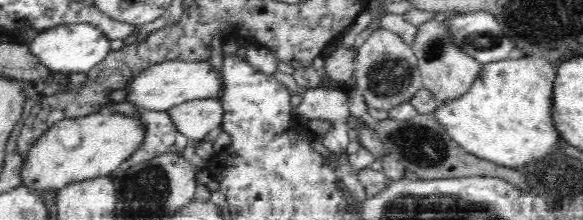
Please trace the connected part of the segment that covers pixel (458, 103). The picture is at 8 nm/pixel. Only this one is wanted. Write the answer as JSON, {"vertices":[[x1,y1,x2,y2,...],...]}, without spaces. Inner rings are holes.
{"vertices":[[535,55,491,61,484,64,466,93,446,98,445,101,437,101,433,116,445,128,451,139,468,153,507,167,517,167,517,165,520,167,532,159,543,158,553,152,559,143,560,137,549,115,553,77,557,77,553,63]]}

